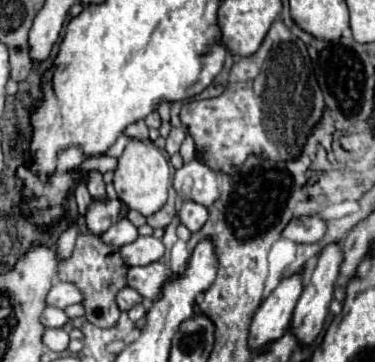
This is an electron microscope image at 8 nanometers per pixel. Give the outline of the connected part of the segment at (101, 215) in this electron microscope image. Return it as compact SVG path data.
M108 199L108 201L94 201L86 213L86 225L90 233L102 235L108 227L118 223L118 211L120 211L120 201L118 199Z

